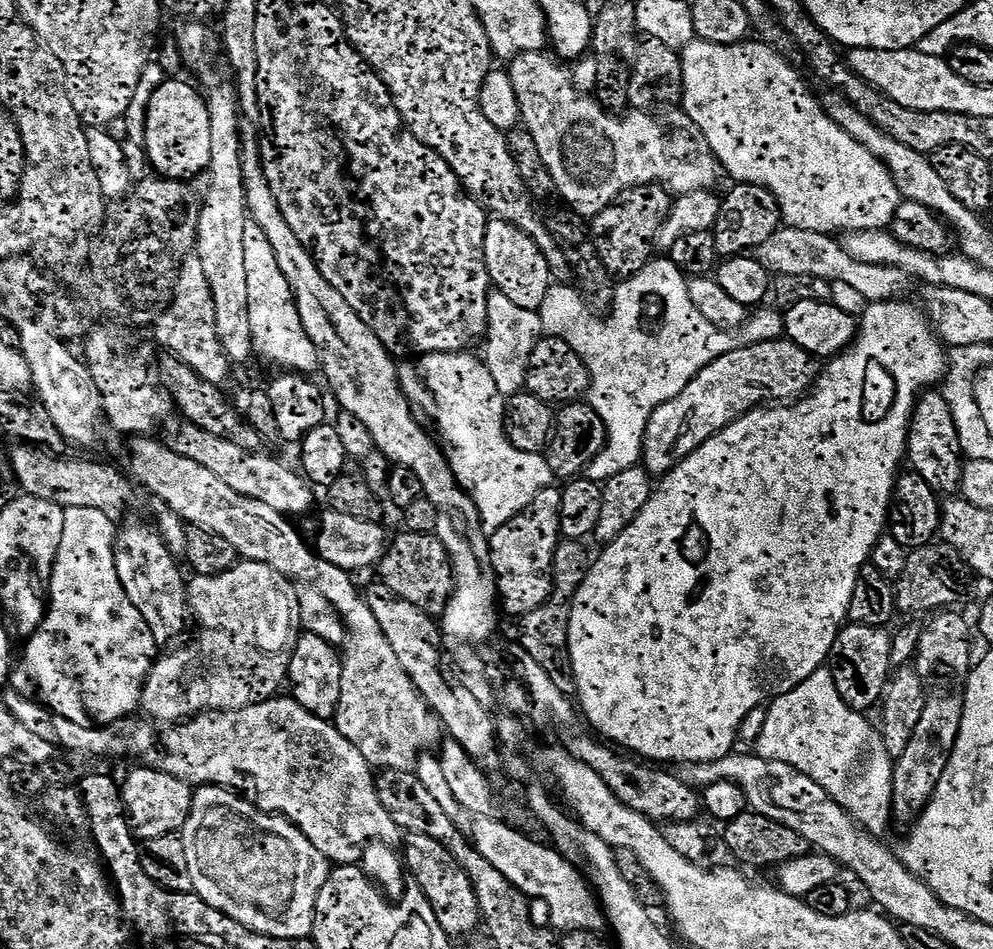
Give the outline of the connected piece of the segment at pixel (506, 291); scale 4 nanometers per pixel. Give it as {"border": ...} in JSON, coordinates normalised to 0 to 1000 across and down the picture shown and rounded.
{"border":[[[496,231],[488,242],[487,274],[494,302],[514,314],[518,322],[526,322],[526,327],[542,327],[546,322],[546,314],[550,314],[558,298],[551,283],[552,274],[538,253],[524,243],[521,237],[508,232]]]}

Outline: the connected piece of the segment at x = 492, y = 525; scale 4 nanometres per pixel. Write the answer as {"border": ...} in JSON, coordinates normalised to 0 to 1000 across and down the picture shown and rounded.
{"border":[[[507,416],[491,417],[489,426],[491,426],[491,436],[475,438],[475,436],[459,434],[459,438],[451,438],[451,443],[447,443],[447,447],[435,447],[431,454],[440,464],[447,482],[451,484],[453,495],[463,509],[463,514],[475,526],[479,540],[483,544],[483,555],[487,557],[488,562],[494,563],[501,556],[510,554],[510,550],[514,550],[514,546],[518,546],[523,540],[530,537],[530,533],[534,533],[534,529],[538,529],[538,521],[557,513],[558,503],[551,484],[547,479],[518,474],[518,470],[514,470],[508,451],[510,419]]]}

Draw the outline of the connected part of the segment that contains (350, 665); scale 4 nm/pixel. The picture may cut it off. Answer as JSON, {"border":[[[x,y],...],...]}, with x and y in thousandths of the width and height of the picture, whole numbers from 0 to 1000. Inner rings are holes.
{"border":[[[342,597],[338,603],[328,603],[328,613],[322,625],[336,639],[347,658],[343,726],[336,762],[338,768],[346,767],[346,771],[354,776],[352,782],[359,780],[355,786],[360,790],[367,788],[364,795],[371,805],[379,801],[376,810],[383,811],[386,805],[395,805],[393,812],[414,813],[425,793],[444,779],[445,764],[413,719],[412,711],[405,706],[405,700],[385,668],[370,631],[364,623],[362,626],[354,611],[353,604]]]}

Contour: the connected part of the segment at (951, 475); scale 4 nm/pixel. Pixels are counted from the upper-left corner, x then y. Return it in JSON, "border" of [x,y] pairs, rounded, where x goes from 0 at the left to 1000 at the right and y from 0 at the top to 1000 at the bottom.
{"border":[[[935,411],[923,420],[918,442],[914,444],[912,485],[918,488],[917,496],[921,501],[940,512],[946,512],[951,505],[962,507],[966,503],[969,492],[967,463],[950,412]]]}

